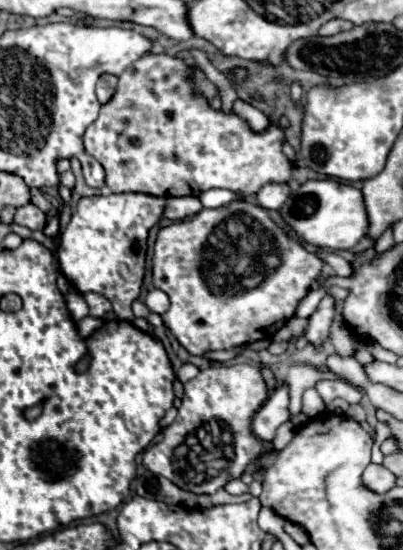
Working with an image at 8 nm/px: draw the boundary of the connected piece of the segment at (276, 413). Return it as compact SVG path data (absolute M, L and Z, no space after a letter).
M282 383L274 389L274 393L268 397L268 401L262 405L262 409L254 415L252 431L256 437L264 441L272 441L276 435L276 429L290 419L288 415L288 383Z

